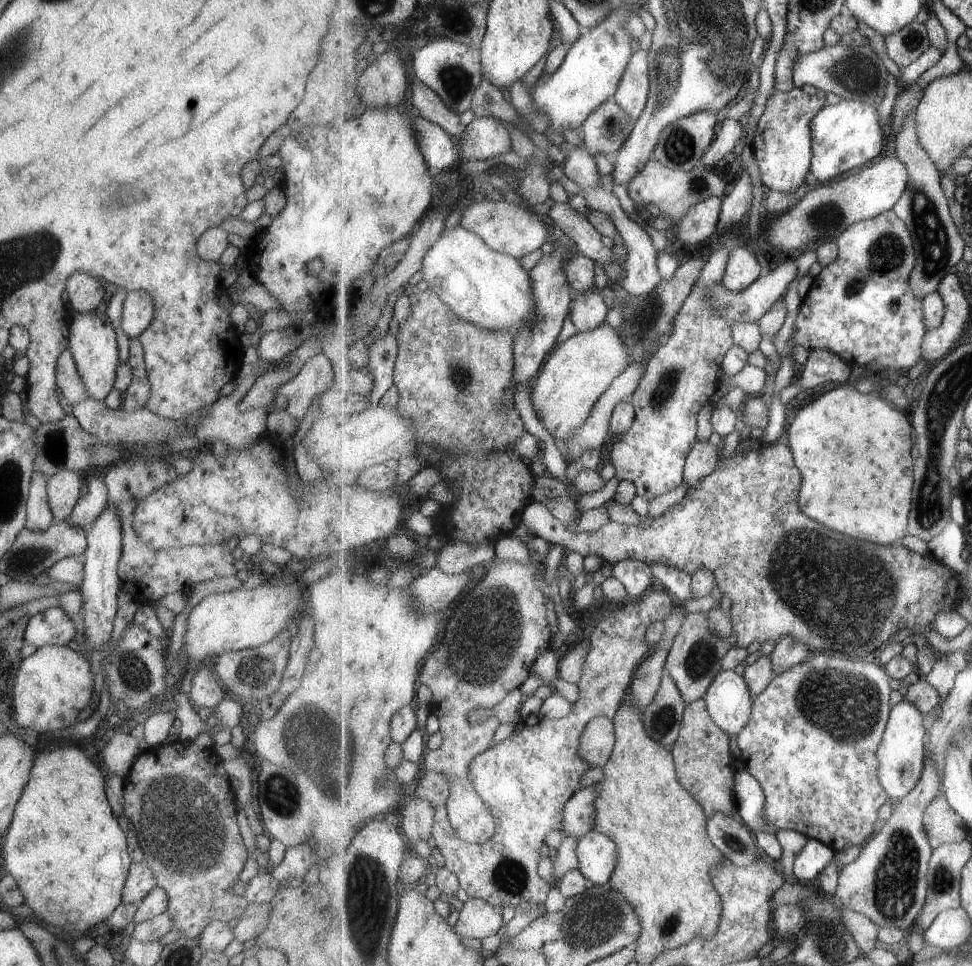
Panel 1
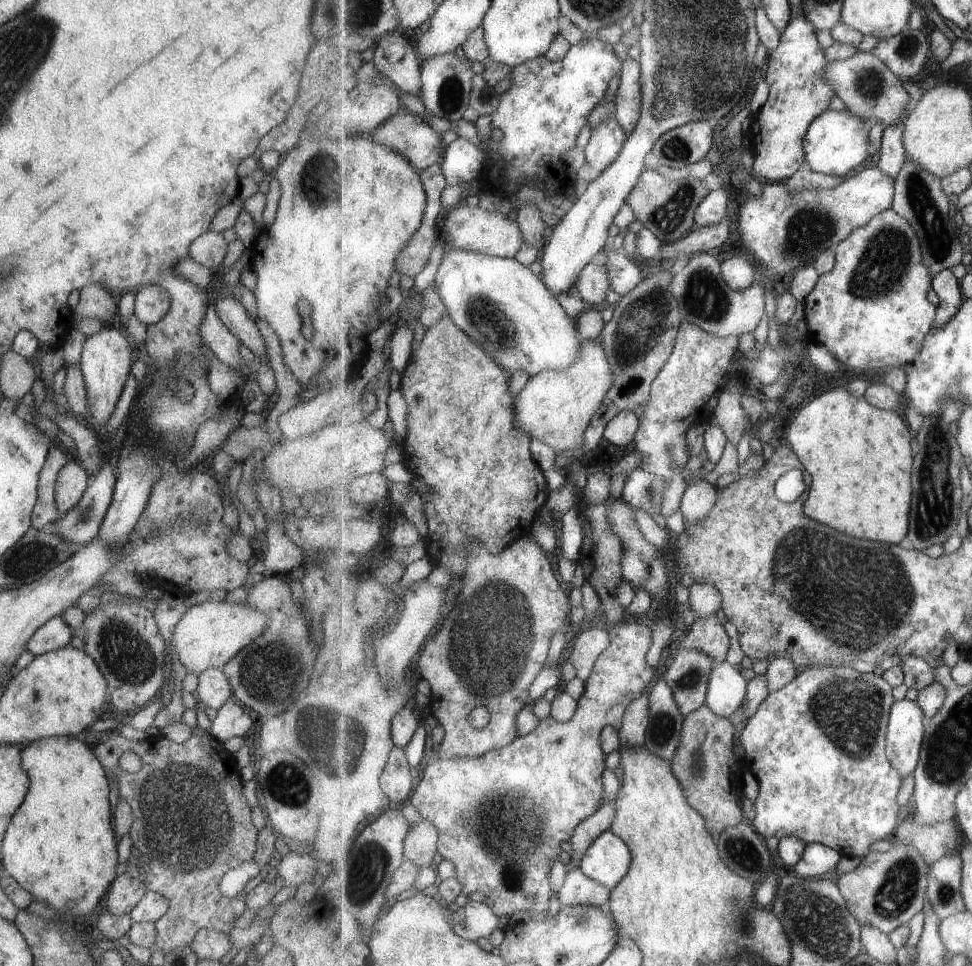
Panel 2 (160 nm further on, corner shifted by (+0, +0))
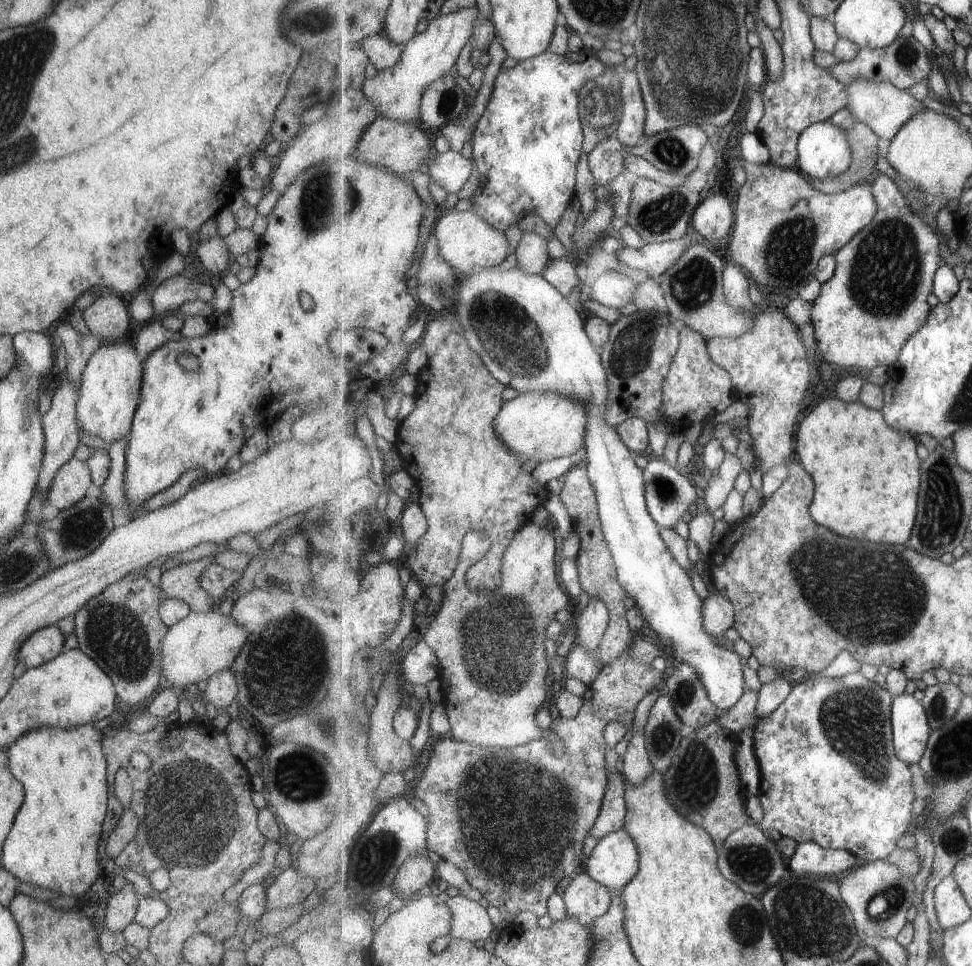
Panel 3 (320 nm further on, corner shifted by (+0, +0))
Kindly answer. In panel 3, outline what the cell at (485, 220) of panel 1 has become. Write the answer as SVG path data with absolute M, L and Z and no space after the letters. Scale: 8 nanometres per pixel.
M449 209L443 211L433 225L433 233L439 240L441 256L451 264L459 276L477 272L481 268L500 266L507 259L509 242L503 230L489 224L483 216L475 214L471 210L461 212Z

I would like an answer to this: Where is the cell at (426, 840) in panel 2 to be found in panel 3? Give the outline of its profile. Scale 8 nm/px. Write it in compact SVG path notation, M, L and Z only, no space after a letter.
M413 854L394 881L395 892L397 896L404 896L408 900L412 893L417 893L423 886L429 886L436 876L435 866L425 854Z

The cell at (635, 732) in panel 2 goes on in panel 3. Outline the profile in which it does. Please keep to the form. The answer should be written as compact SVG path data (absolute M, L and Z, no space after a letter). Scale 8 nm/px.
M638 730L627 742L627 748L621 759L621 772L633 784L643 784L645 778L653 772L653 768L645 730Z

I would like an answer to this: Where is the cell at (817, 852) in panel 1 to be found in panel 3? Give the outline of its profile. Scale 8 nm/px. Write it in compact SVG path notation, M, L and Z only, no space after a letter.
M817 842L799 844L795 856L788 860L789 868L797 875L833 876L842 870L853 870L860 861L843 849L827 849Z

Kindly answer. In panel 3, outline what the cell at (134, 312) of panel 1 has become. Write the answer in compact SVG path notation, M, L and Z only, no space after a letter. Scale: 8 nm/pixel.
M176 275L163 280L155 288L149 305L153 314L162 318L165 312L179 309L183 302L198 300L209 304L213 296L214 290L209 286L193 282L191 278L185 276Z

